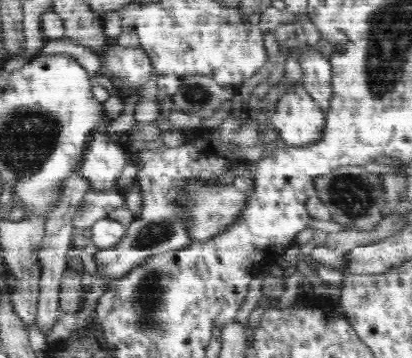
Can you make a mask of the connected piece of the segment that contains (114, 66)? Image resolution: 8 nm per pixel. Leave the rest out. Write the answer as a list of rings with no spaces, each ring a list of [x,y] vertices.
[[[119,44],[110,46],[103,57],[103,68],[113,76],[121,79],[131,92],[124,97],[139,92],[143,84],[152,78],[153,65],[143,48],[124,48]]]

